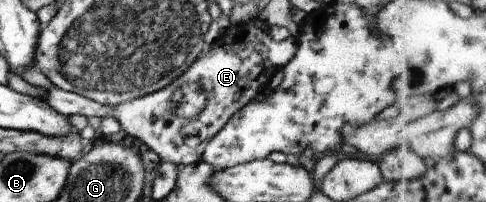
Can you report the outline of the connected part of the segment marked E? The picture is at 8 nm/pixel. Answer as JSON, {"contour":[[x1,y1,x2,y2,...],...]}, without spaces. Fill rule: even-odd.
{"contour":[[255,19,247,23,239,23,239,27,228,26,224,33,217,39,217,41,210,46,207,46,202,51,200,56,182,73,178,80,175,80,169,87,164,90,157,90,152,94,141,96,123,103,118,106,109,107,99,105,97,102,77,95,75,92,68,92,55,86,45,89,45,97,42,99,53,111,59,115,70,116,73,113,79,113,85,117,100,117,111,116,114,117,120,125,120,129,125,131,127,135,139,139,141,143,145,143,155,155,159,157,161,162,169,162,173,165,177,163,190,164,199,161,202,151,207,145,207,141,211,139,226,123,229,118,239,111,244,105,254,99,256,93,261,92,268,87,269,80,277,69,281,69,284,65,294,57,296,52,296,41,289,36,283,41,276,42,269,37,269,25,262,20],[191,123,193,131,197,131,195,125,203,125,205,137,195,145,189,147,183,141,183,127]]}

